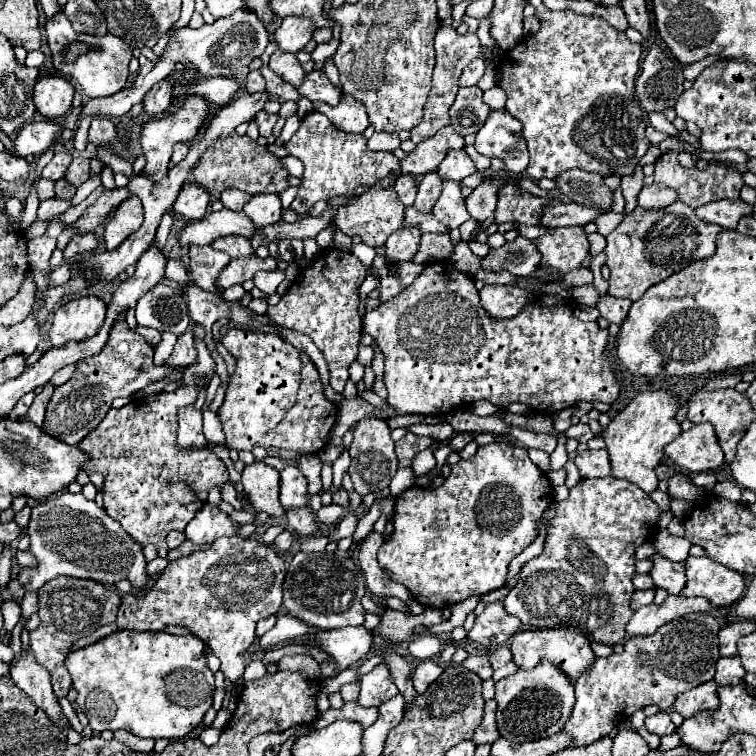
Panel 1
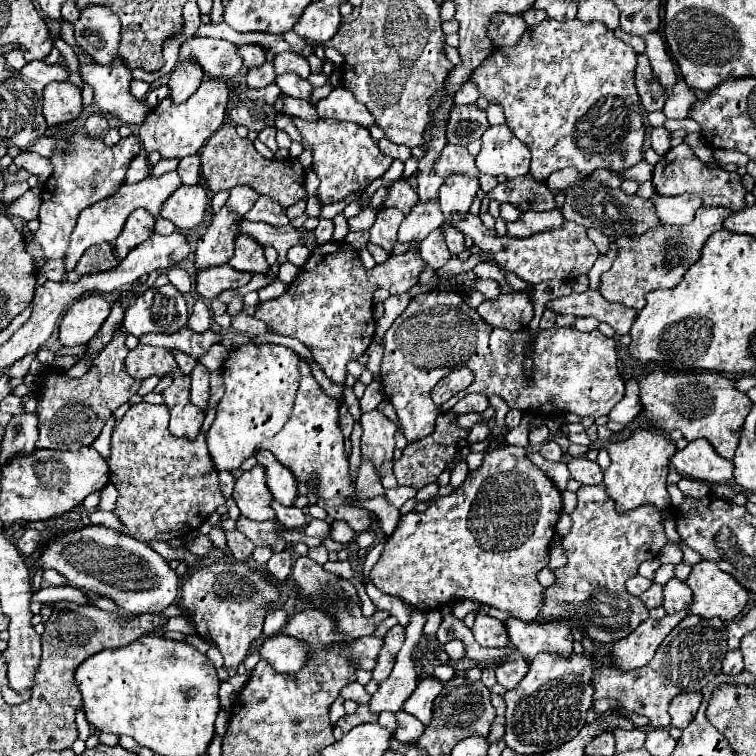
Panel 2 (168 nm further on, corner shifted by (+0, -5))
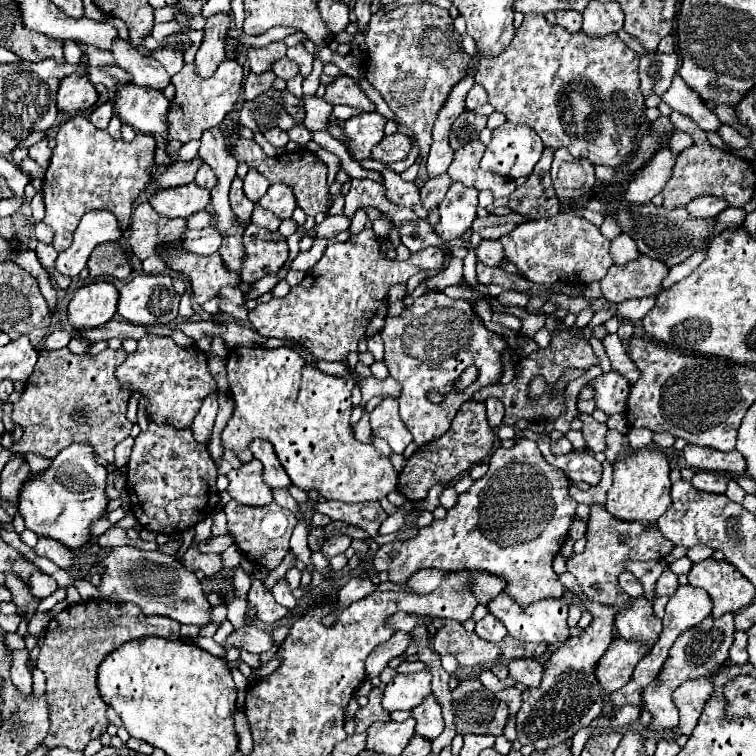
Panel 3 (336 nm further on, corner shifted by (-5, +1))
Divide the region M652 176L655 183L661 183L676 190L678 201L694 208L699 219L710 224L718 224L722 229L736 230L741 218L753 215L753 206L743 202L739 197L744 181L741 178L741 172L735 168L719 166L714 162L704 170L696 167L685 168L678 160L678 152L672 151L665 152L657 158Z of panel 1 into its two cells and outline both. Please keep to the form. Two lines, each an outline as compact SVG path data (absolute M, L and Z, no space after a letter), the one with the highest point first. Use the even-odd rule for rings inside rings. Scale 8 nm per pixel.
M677 151L661 154L654 163L654 174L652 176L655 183L661 183L676 190L678 201L694 209L718 200L739 200L739 192L741 192L744 185L741 172L738 172L735 168L726 167L725 165L719 166L714 162L711 162L704 170L699 170L696 167L685 168L681 166Z
M718 200L695 209L699 219L710 224L718 224L722 229L736 230L739 220L752 217L753 206L743 200Z

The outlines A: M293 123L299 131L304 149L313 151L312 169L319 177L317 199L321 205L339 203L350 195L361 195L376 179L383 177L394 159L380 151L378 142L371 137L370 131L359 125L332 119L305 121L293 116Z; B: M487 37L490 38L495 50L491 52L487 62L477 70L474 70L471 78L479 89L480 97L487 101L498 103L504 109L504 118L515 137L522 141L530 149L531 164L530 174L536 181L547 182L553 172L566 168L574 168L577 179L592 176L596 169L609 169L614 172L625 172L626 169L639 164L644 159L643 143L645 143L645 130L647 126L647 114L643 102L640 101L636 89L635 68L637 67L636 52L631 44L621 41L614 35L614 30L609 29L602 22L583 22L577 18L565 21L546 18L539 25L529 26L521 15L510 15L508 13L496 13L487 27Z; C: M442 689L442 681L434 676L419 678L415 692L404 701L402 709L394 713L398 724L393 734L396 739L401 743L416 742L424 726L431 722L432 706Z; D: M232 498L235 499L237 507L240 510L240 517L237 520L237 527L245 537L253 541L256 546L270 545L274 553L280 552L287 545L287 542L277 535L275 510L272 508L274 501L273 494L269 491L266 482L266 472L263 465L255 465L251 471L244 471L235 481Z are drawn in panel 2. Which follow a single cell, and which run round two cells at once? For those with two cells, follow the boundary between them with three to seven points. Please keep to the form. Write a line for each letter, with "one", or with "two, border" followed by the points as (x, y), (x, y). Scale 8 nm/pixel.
A: one
B: two, border (528, 27), (513, 46), (495, 49)
C: two, border (402, 708), (413, 715), (423, 726)
D: two, border (241, 515), (254, 520), (275, 520)

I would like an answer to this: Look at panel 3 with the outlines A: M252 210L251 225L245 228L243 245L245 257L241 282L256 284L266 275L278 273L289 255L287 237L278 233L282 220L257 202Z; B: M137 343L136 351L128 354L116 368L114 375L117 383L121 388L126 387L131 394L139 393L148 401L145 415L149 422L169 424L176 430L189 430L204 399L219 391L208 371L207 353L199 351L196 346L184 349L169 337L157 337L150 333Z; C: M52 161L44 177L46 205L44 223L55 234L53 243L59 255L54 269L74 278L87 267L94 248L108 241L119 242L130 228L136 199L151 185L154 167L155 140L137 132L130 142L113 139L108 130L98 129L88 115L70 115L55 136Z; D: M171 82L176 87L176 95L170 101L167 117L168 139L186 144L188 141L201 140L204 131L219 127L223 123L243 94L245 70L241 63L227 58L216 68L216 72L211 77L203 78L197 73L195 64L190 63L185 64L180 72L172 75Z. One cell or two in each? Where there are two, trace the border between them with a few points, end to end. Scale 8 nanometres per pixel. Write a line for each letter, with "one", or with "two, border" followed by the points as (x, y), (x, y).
A: two, border (251, 223), (253, 222), (272, 232), (277, 232)
B: one
C: two, border (124, 233), (111, 212), (91, 209), (79, 221), (72, 242), (59, 252)
D: one

